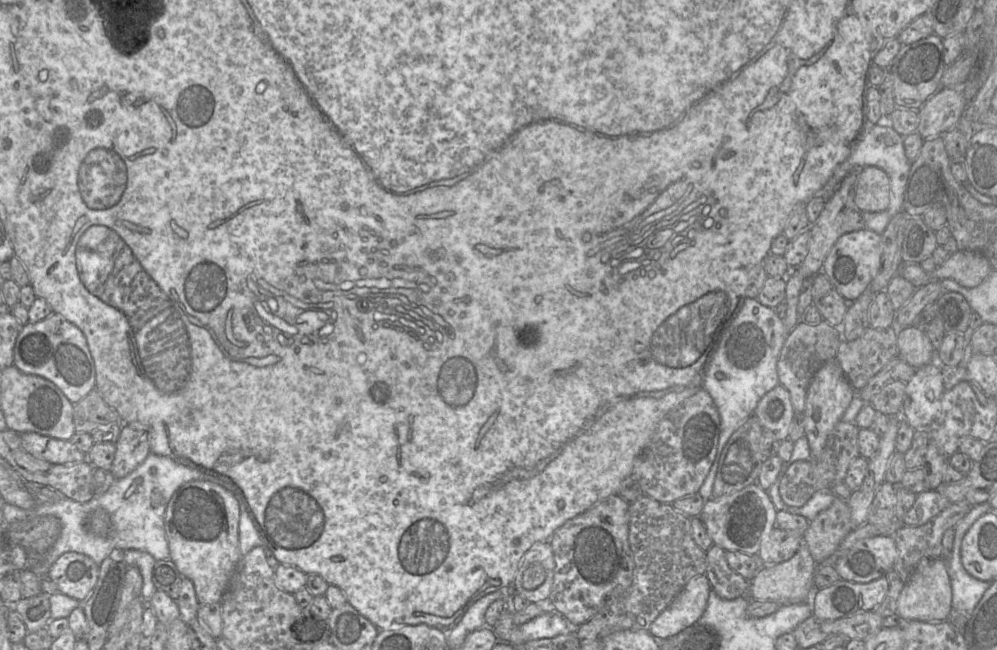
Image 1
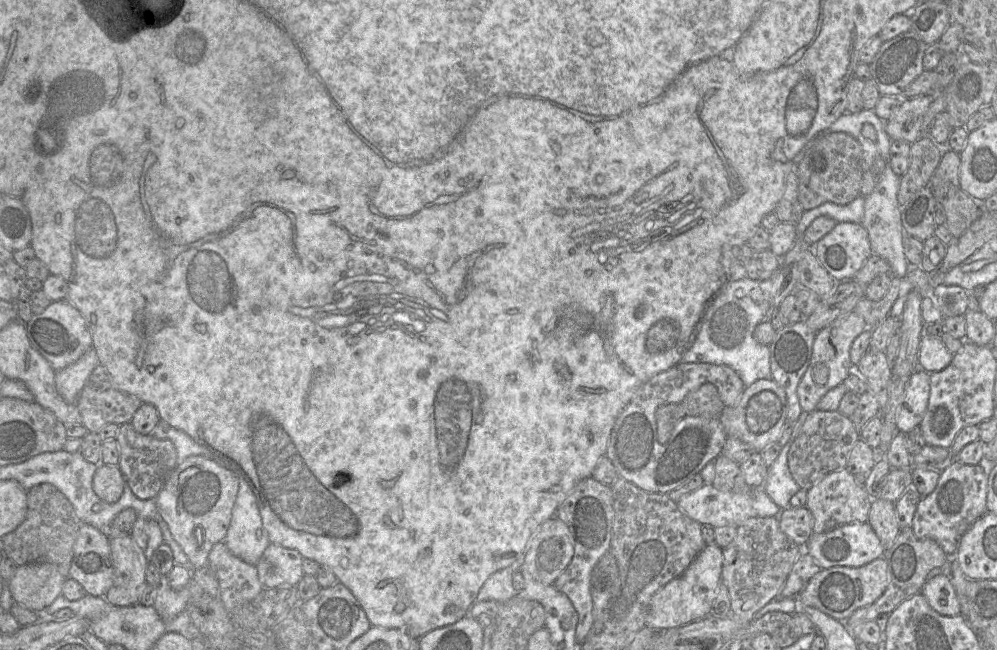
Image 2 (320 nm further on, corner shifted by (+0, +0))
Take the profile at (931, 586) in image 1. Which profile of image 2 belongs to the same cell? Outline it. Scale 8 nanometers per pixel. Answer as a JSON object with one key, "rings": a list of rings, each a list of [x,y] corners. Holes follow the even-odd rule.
{"rings":[[[937,574],[928,578],[921,593],[929,605],[944,616],[960,614],[960,603],[951,578],[947,574]]]}

